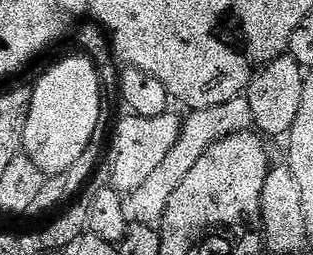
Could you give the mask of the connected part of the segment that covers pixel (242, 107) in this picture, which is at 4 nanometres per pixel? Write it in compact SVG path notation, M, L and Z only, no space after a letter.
M244 97L231 99L222 105L192 109L187 114L188 119L186 115L178 141L174 141L174 149L170 149L170 154L162 160L162 165L158 165L158 169L150 173L150 178L143 185L138 185L138 189L130 192L130 211L137 223L145 223L151 227L159 225L166 213L166 205L170 205L170 193L174 193L182 177L186 177L186 173L194 169L198 157L202 157L202 153L220 139L239 131L247 131L253 126L250 105Z

